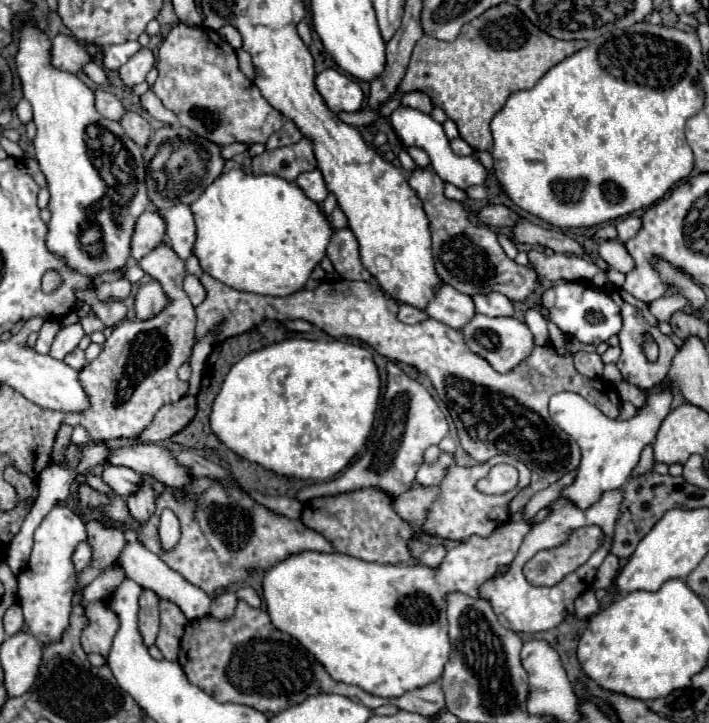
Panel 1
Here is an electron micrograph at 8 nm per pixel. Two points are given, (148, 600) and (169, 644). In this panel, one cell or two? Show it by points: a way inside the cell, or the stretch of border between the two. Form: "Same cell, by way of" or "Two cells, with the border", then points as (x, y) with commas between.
Two cells, with the border (155, 645), (155, 641), (159, 632), (159, 625), (161, 622), (159, 611), (159, 603), (161, 602), (161, 599)

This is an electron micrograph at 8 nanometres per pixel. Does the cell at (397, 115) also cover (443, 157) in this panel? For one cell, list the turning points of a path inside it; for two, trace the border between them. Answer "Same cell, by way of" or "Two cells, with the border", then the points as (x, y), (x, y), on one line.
Same cell, by way of (424, 131)

